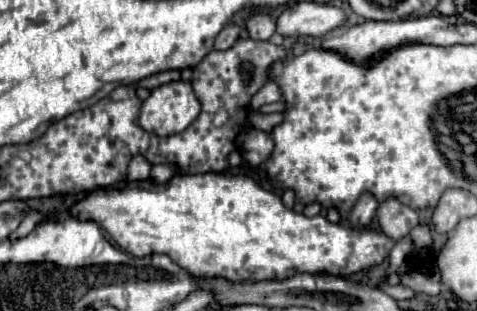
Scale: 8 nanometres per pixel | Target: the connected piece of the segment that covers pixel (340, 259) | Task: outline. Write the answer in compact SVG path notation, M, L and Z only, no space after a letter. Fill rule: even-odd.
M177 174L167 184L141 180L127 182L123 188L97 188L71 208L71 216L99 224L119 244L119 248L131 256L141 258L149 254L167 254L173 262L197 278L221 276L231 282L285 280L297 272L327 272L335 276L349 276L363 268L381 264L395 244L395 240L387 240L385 248L383 232L379 234L375 230L355 230L343 224L331 224L323 216L307 218L297 214L285 208L277 194L263 190L257 182L241 174Z

